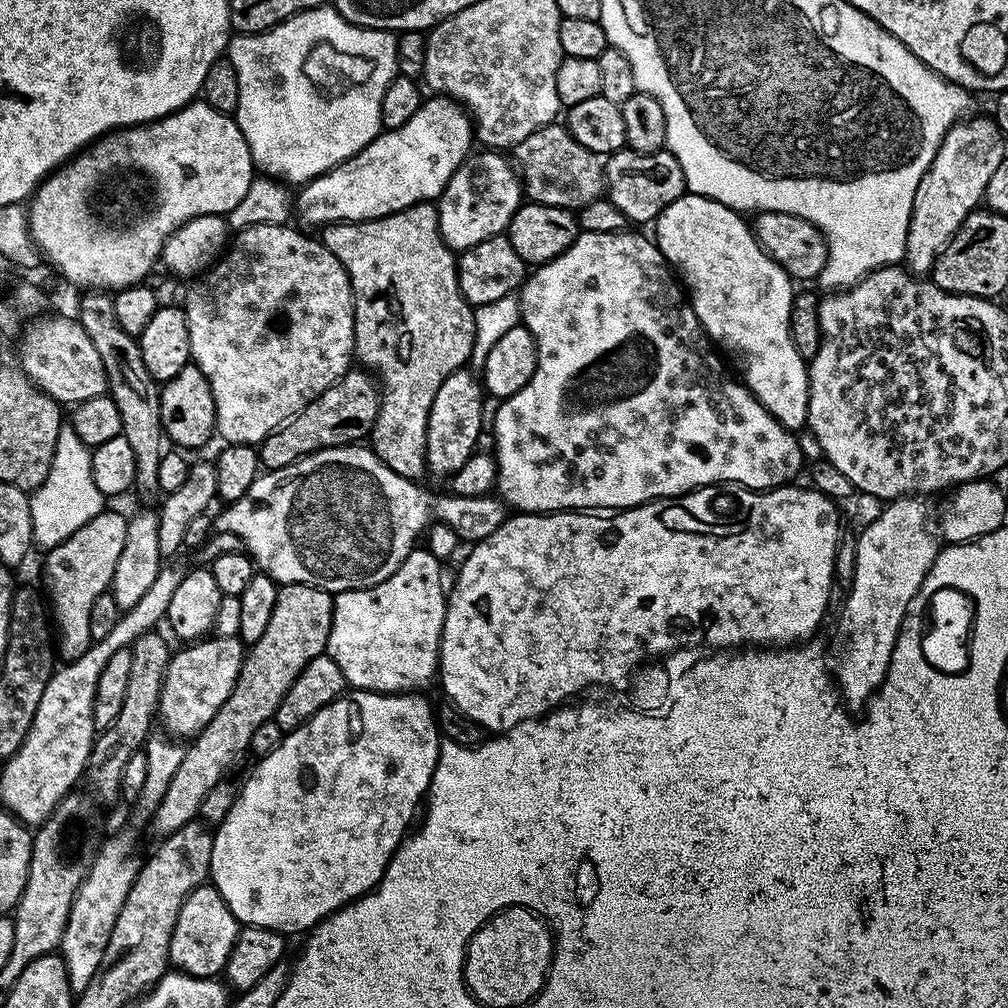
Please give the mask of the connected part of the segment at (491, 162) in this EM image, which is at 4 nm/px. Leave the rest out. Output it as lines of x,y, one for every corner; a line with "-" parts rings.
496,150
478,152
458,166
438,201
436,213
440,233
453,250
473,248
478,242
486,242
486,238
507,233
508,223
522,203
522,180
509,157
507,160
504,157
507,155

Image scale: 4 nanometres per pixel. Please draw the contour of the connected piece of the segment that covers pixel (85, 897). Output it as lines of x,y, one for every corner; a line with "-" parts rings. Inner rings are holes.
132,828
114,833
109,840
107,837
96,851
92,868
80,883
70,906
66,930
58,949
59,955
64,958
73,993
79,994
86,990
100,972
102,954
106,954
106,942
110,942
110,930
114,930
114,922
118,922
122,902
126,902
130,886
134,886
134,878
139,874
141,865
142,856
136,853
136,832

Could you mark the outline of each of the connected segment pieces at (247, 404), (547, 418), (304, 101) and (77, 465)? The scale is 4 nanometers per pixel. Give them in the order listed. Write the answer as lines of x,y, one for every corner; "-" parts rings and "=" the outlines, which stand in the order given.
287,223
276,225
250,225
235,233
230,247
224,255
208,269
195,277
187,285
187,292
182,299
184,317
188,323
188,350
191,363
206,374
206,382
210,382
210,390
214,394
214,410
216,411
216,432
221,441
229,444
250,444
258,446
271,432
296,417
314,398
323,394
335,380
349,371
354,360
356,339
354,338
354,310
352,309
352,287
343,266
330,254
330,250
319,239
311,240
307,231
299,227
290,228
=
623,230
610,233
592,233
581,231
575,242
567,248
562,254
558,254
558,258
554,258
550,262
539,265
535,269
536,272
525,279
522,287
518,292
520,302
520,319
523,327
530,330
530,334
536,343
536,369
530,378
530,382
526,382
526,386
522,386
522,390
518,390
518,394
509,396
499,401
500,409
496,412
496,421
491,421
490,432
492,428
492,436
496,439
496,452
494,451
494,459
496,462
496,482
494,485
498,496
509,509
515,510
520,514
547,514
549,512
567,512
569,510
623,510
625,508
635,508
639,504
647,504
651,501
663,498
671,498
683,495
695,488
704,487
707,484
737,484
744,488
750,488
754,492
767,492
770,488
783,488
791,485
792,480
800,472
800,467
806,464
802,450
800,449
800,441
789,429
782,427
775,418
768,413
766,406
762,406
762,402
758,402
758,398
754,398
754,394
739,379
728,377
728,372
724,369
725,361
722,359
721,353
717,351
708,335
704,333
704,327
698,322
698,318
694,314
692,305
686,295
685,289
678,283
677,277
674,275
673,269
670,267
664,255
660,253
660,249
656,247
651,239
648,240
644,236
639,236
631,230
=
331,6
299,12
296,16
275,24
267,32
233,35
226,45
226,59
231,62
238,74
238,106
234,119
250,146
253,165
265,177
272,177
274,180
287,182
289,185
296,184
295,186
303,186
324,172
330,171
334,166
358,154
358,150
362,150
376,136
380,135
382,131
380,127
382,94
386,94
386,86
390,86
390,82
398,74
396,71
396,36
378,28
360,28
356,24
346,22
346,18
342,18
342,14
338,14
=
61,423
58,442
54,446
54,462
50,462
50,474
46,474
46,482
42,482
42,486
38,486
30,496
33,545
40,550
58,546
105,508
106,498
94,483
92,449
78,438
78,434
74,434
71,423

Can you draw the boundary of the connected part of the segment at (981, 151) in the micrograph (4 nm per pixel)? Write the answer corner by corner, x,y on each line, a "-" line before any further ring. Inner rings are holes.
984,116
952,125
928,172
922,174
918,190
914,190
914,206
902,253
908,271
913,274
931,273
940,251
968,215
981,207
986,186
990,178
994,178
994,170
998,170
1006,158
1005,133
1001,132
995,120

